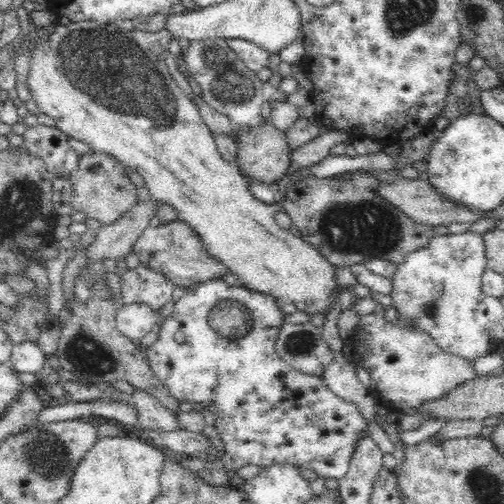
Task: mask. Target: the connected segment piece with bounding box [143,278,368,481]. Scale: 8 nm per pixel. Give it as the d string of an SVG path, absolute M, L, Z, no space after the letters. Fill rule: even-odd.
M222 279L206 280L206 282L195 283L186 289L186 294L182 296L176 303L174 311L170 317L163 318L160 321L160 336L152 346L143 347L144 356L155 375L160 380L169 393L179 402L199 403L204 408L210 410L215 416L215 428L218 436L225 445L222 452L222 459L227 470L238 470L247 464L256 464L256 466L269 467L274 463L294 463L302 468L312 468L318 477L336 478L340 480L348 474L350 466L350 458L361 440L368 433L368 421L364 419L362 412L358 410L358 406L336 396L326 385L320 375L304 376L304 374L293 370L282 358L277 354L275 343L280 327L283 326L284 314L279 310L275 298L260 294L252 290L248 290L244 285L230 286ZM177 332L183 332L186 340L182 344L178 344L174 339Z

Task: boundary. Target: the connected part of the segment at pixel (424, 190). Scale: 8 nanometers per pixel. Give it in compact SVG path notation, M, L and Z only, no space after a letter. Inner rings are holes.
M401 178L392 183L383 182L376 188L378 195L384 197L386 201L392 203L392 206L398 207L398 210L404 212L418 224L426 224L431 227L440 225L450 225L452 222L473 223L486 214L486 211L474 211L467 209L464 205L458 205L446 196L441 195L430 185L427 178L406 179Z

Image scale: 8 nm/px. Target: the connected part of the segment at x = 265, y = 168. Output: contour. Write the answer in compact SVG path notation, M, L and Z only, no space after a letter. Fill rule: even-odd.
M271 120L262 121L255 127L244 127L237 133L237 156L235 163L243 176L273 186L277 180L289 173L291 169L290 145L286 133L280 131Z

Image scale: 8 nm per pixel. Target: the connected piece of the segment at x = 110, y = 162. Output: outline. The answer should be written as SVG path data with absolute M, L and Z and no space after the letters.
M93 150L91 154L78 154L77 159L77 167L69 174L73 188L73 210L83 212L87 218L95 218L102 225L109 225L139 203L141 197L124 171L126 166L120 164L112 155Z

